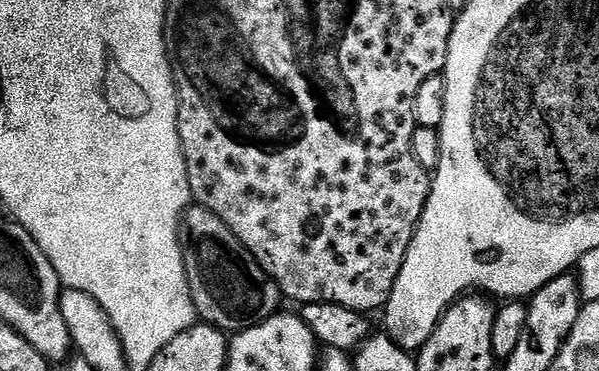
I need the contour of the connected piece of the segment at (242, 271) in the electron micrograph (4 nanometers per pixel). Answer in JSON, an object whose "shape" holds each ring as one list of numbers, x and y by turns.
{"shape":[[191,205,182,215,180,231,184,236,182,260,188,289,201,322,227,333,237,333,279,314,278,306,284,303,282,291,216,213]]}

